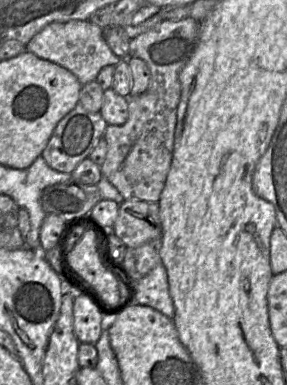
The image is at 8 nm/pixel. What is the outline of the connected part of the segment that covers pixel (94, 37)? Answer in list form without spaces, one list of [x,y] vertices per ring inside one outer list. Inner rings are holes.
[[[89,20],[53,22],[44,27],[25,46],[27,51],[37,57],[68,69],[82,85],[94,81],[104,66],[116,66],[121,60],[107,44],[104,38],[104,29]]]

